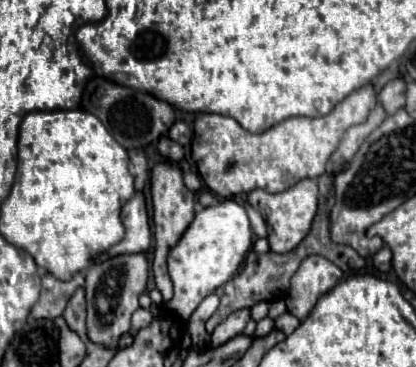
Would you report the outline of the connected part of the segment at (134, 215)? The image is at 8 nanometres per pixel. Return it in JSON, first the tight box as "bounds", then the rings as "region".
{"bounds":[99,193,151,261],"region":[[[135,193],[121,209],[121,221],[125,225],[125,237],[109,249],[109,253],[101,255],[99,261],[105,257],[113,257],[117,253],[139,253],[147,251],[151,245],[151,227],[147,217],[147,205],[143,193]]]}

